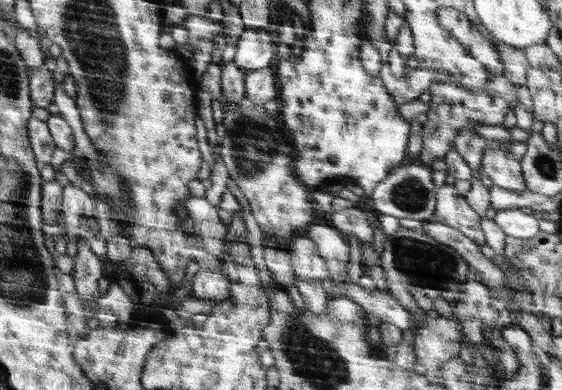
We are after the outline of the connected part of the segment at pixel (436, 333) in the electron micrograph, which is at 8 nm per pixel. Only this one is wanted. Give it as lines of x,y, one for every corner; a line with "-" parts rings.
456,317
429,319
428,324
415,331
415,354
426,370
439,370
447,360
458,355
463,326

